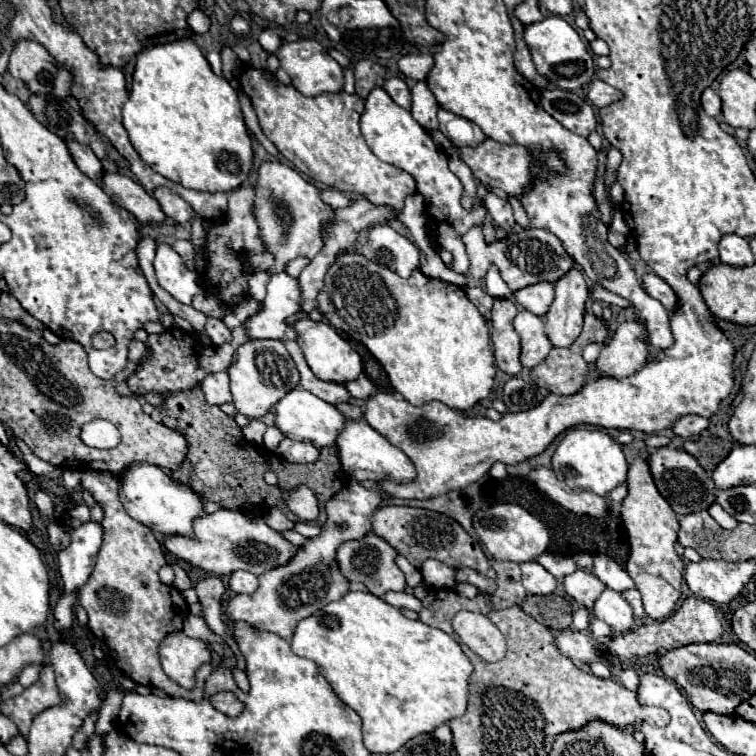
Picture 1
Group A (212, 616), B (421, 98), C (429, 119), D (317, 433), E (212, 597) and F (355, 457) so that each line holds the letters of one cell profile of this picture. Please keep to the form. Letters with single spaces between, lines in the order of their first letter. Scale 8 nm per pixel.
A E
B C
D
F

